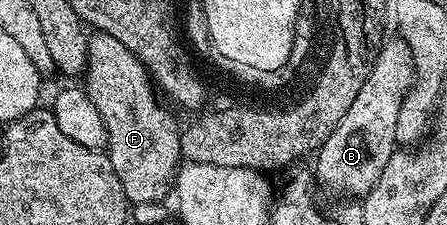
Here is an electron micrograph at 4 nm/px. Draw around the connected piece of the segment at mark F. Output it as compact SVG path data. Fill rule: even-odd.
M96 31L88 41L88 66L82 76L82 86L98 113L102 113L108 133L106 154L114 173L118 173L118 181L122 181L129 204L156 203L167 195L169 198L182 163L182 131L176 128L175 117L160 104L161 96L148 68L118 37Z

